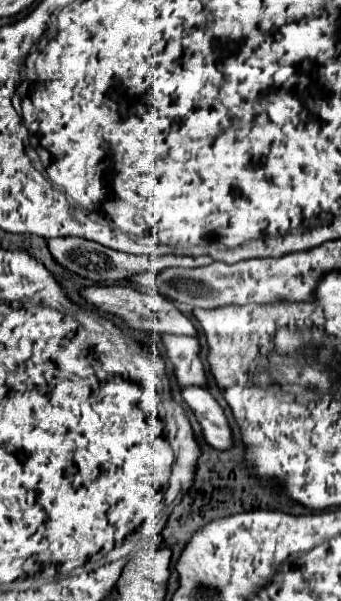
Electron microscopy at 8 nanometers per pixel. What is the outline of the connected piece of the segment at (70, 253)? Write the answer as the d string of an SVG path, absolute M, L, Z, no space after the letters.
M55 237L53 241L47 241L47 249L49 253L53 255L53 259L85 277L85 279L91 279L95 283L103 283L103 281L121 281L121 279L127 279L135 273L141 273L141 271L153 271L153 273L159 273L161 269L165 267L201 267L201 265L209 265L213 263L213 259L209 255L199 255L199 257L189 257L189 255L159 255L159 257L151 257L151 255L131 255L131 253L121 253L121 251L113 251L109 247L103 247L103 245L97 245L95 241L85 241L83 237Z

